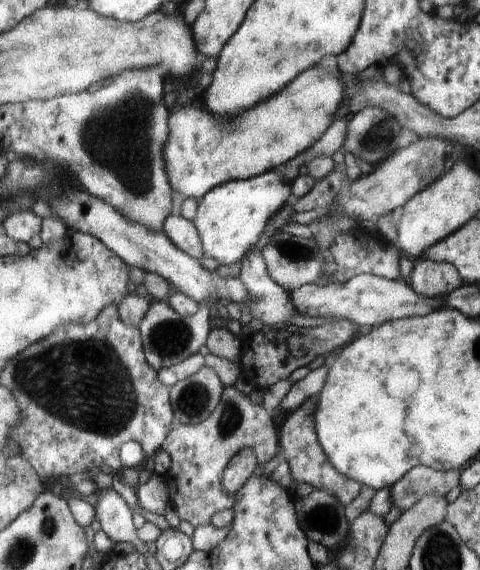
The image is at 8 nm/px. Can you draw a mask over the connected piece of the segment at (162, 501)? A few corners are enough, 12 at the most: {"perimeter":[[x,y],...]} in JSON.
{"perimeter":[[153,473],[136,488],[139,504],[166,515],[171,503],[163,475]]}

